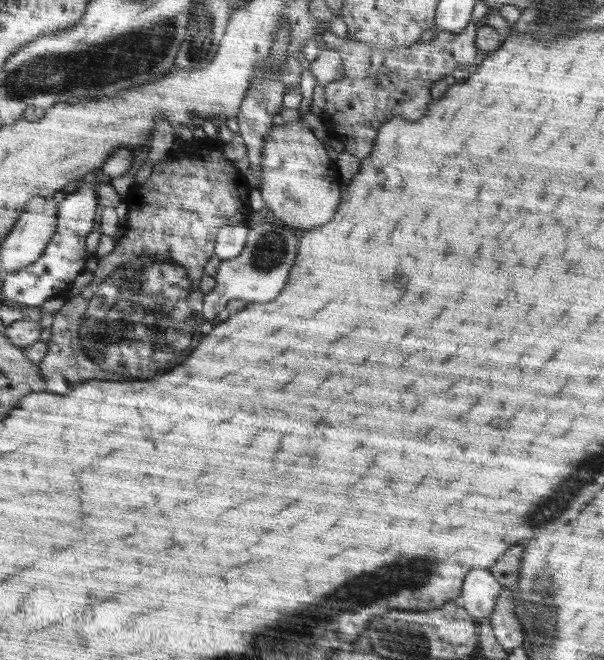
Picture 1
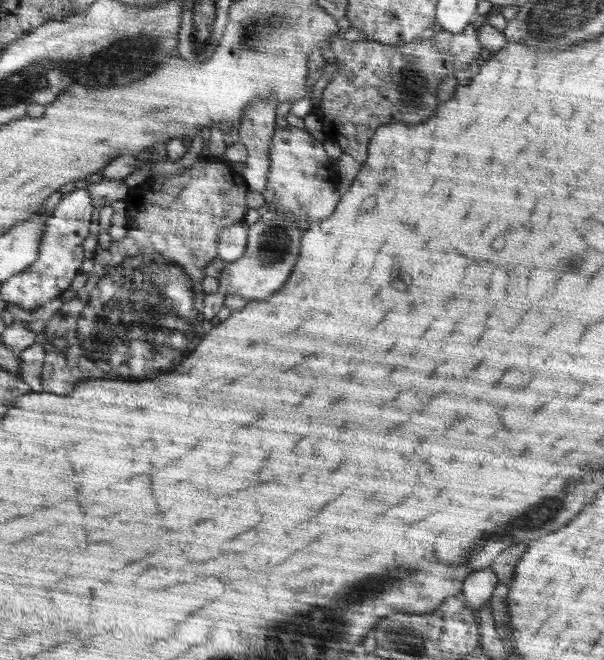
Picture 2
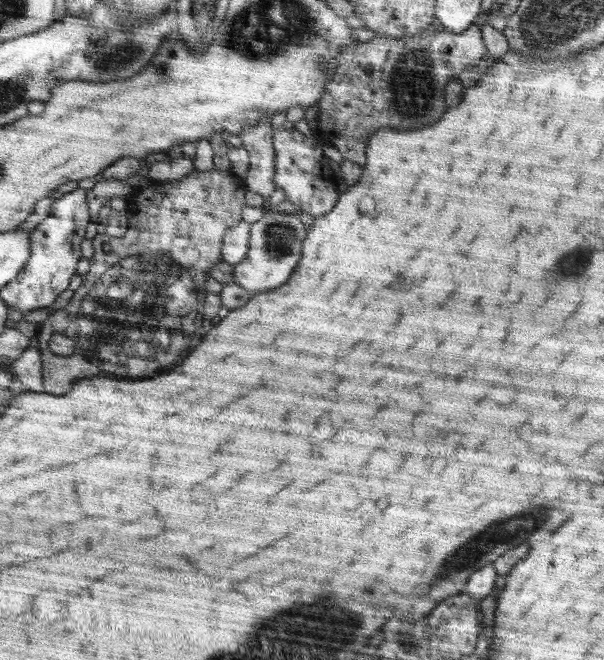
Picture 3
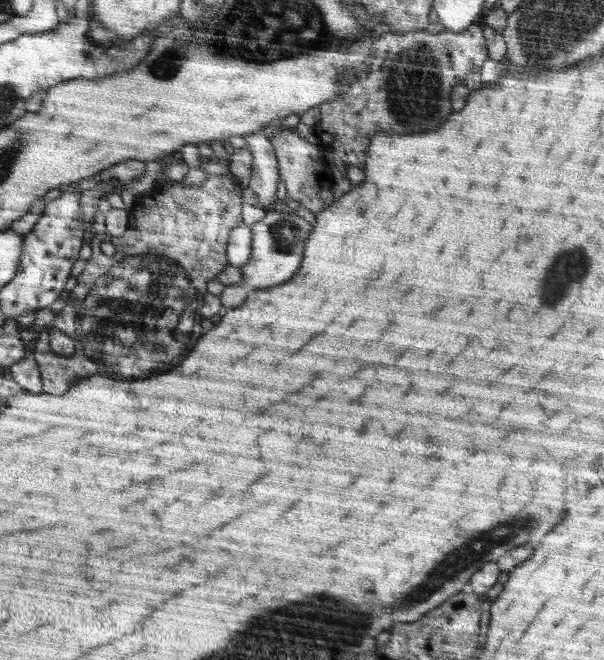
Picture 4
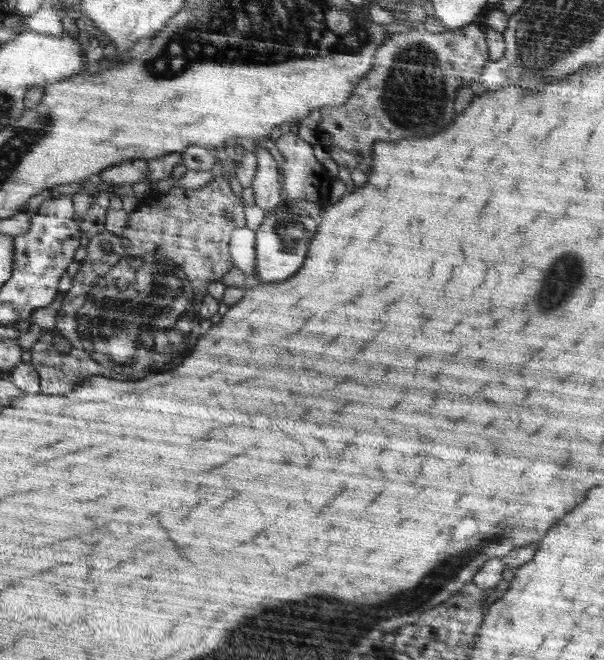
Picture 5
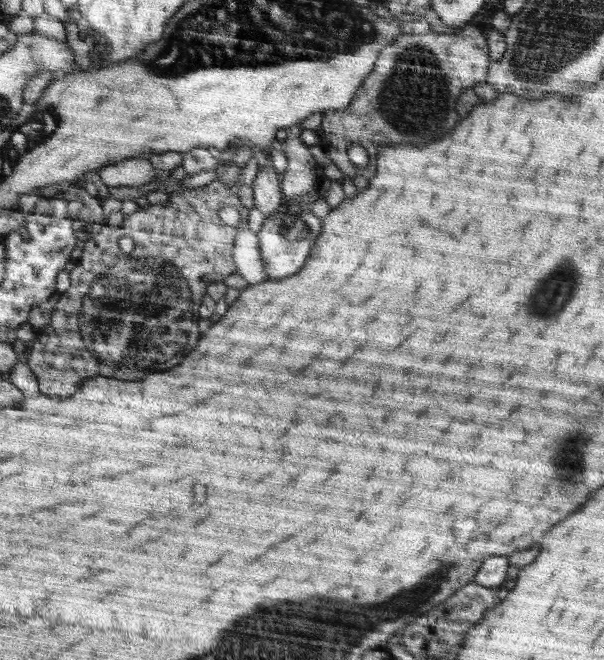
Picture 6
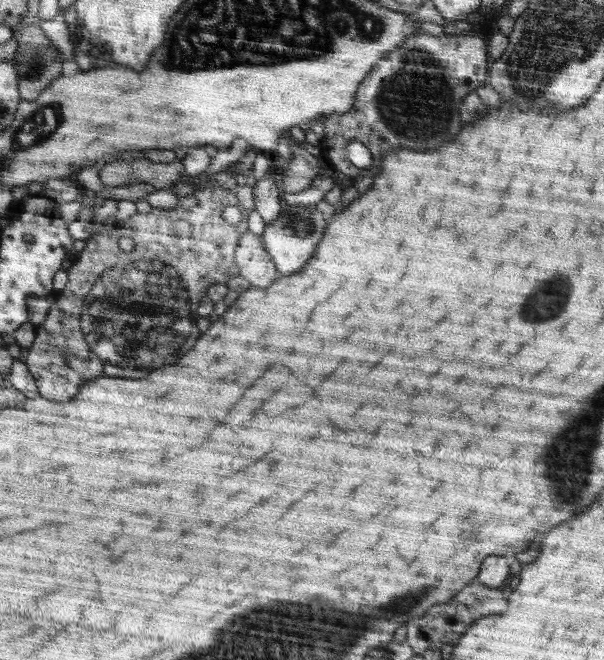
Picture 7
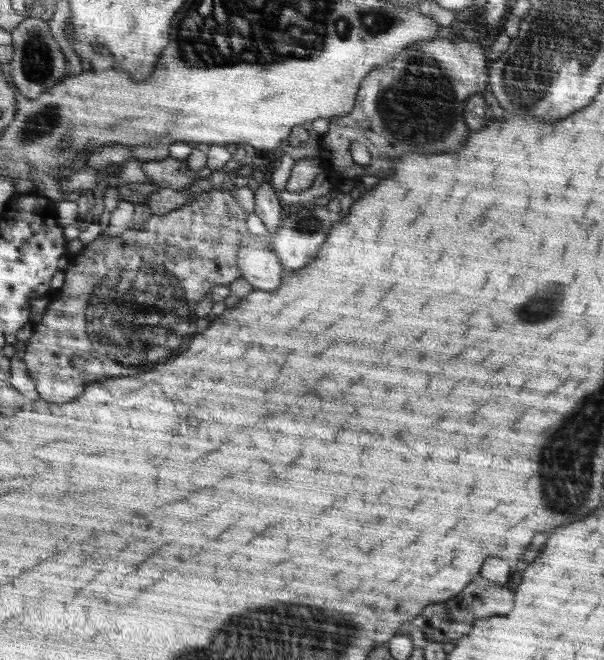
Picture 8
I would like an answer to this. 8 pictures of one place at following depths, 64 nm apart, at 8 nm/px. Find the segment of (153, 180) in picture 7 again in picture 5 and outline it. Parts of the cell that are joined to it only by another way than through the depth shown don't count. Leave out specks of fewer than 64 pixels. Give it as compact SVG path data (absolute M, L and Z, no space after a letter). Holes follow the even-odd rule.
M133 159L130 161L112 165L99 173L103 186L109 188L115 185L138 184L148 178L148 167L150 165L144 159Z

